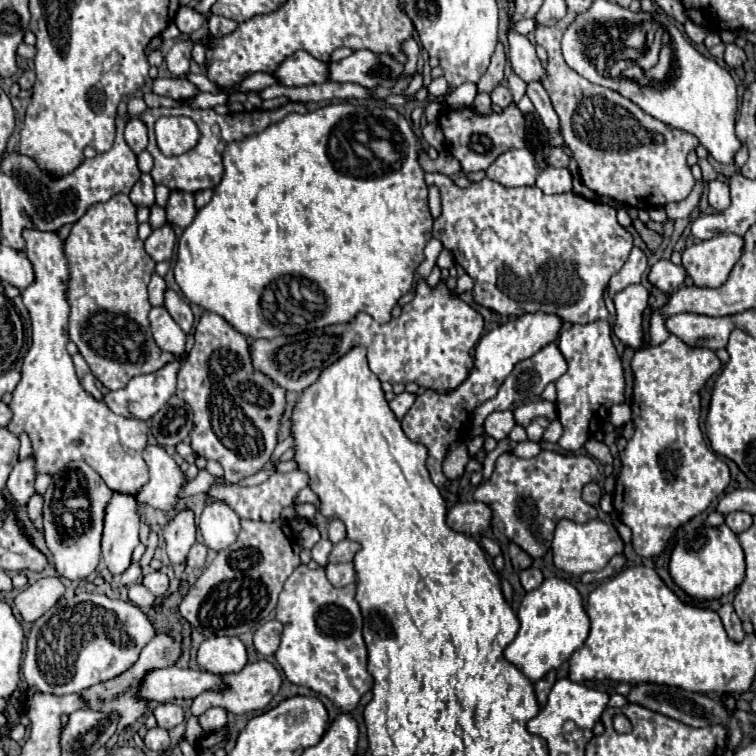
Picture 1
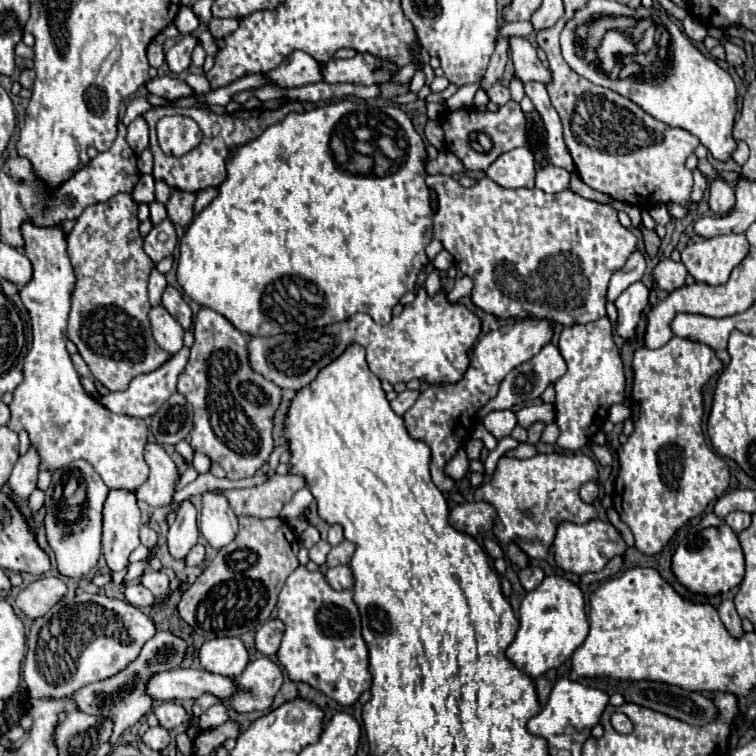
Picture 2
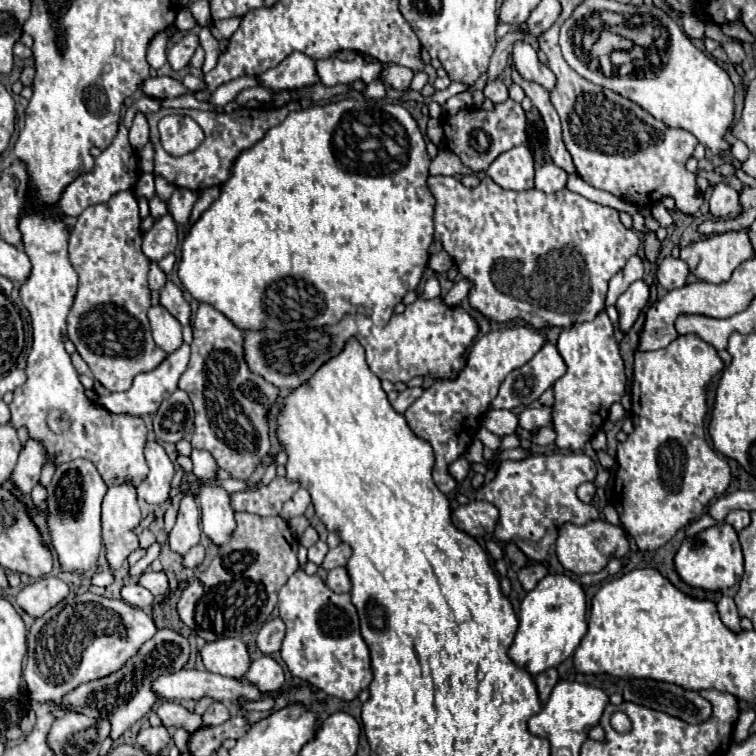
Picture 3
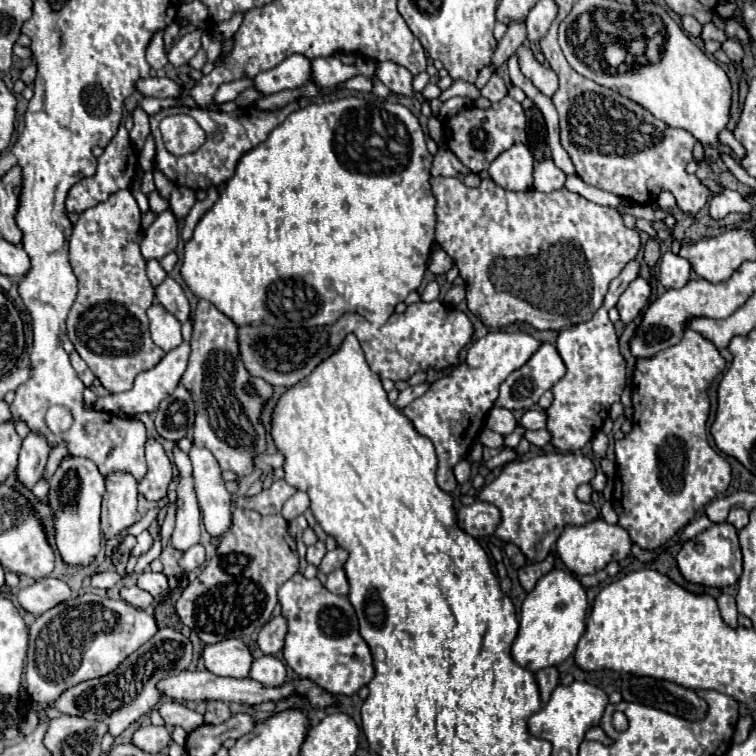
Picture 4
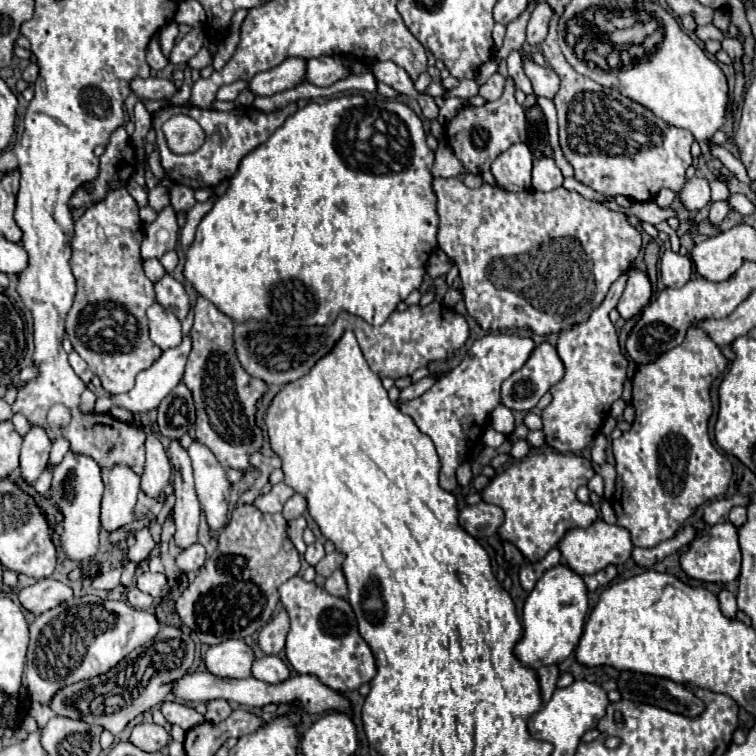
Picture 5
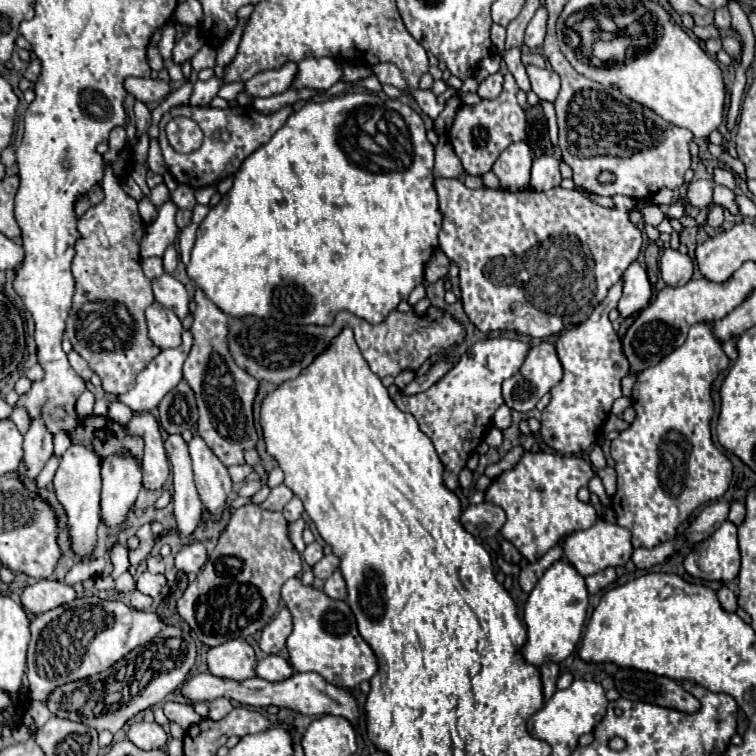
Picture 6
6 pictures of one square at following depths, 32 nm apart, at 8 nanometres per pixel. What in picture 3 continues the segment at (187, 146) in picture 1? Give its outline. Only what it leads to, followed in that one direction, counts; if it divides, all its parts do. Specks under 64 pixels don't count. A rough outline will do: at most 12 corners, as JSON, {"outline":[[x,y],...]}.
{"outline":[[190,116],[158,122],[162,148],[184,156],[200,146],[204,132]]}

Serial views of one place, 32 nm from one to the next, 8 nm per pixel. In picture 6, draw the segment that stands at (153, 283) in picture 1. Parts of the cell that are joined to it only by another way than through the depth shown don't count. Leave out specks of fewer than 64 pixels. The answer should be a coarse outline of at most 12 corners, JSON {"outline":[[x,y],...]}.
{"outline":[[144,258],[144,274],[154,280],[164,274],[160,258]]}

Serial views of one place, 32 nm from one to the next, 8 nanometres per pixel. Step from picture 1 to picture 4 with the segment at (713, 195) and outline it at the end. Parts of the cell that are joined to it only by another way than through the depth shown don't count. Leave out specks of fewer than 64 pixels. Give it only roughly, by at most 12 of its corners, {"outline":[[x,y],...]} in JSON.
{"outline":[[728,188],[710,198],[710,216],[722,220],[732,212],[749,214],[753,206]]}

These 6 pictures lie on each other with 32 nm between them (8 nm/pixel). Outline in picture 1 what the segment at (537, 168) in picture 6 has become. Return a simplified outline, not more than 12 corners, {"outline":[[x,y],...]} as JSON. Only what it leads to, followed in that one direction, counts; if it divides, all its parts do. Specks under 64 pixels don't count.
{"outline":[[548,166],[536,186],[544,194],[572,192],[566,168]]}

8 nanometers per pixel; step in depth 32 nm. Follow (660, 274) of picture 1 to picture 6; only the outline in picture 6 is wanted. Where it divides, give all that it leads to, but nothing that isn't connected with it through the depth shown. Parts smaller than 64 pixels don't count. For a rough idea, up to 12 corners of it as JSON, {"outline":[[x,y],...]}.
{"outline":[[672,248],[660,256],[660,274],[668,286],[692,278],[690,256]]}

